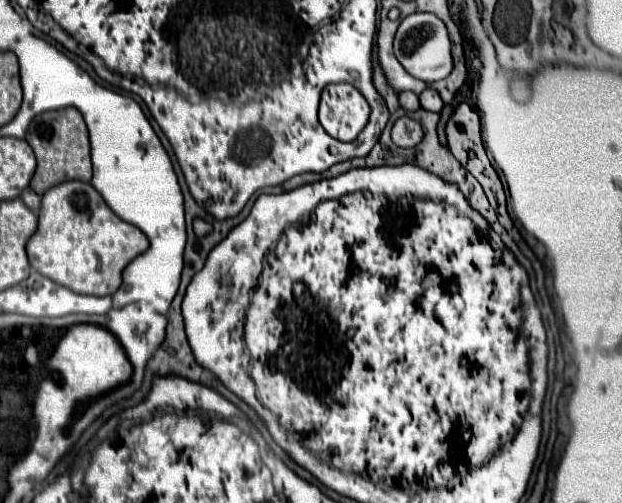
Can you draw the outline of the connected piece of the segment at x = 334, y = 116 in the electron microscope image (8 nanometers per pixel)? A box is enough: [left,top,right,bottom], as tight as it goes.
[319,83,369,141]

